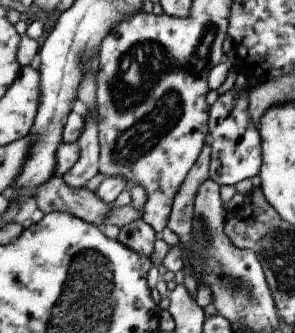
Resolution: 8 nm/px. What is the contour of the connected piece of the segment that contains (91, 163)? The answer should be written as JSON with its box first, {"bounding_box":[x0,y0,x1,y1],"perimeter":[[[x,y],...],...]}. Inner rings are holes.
{"bounding_box":[60,110,98,188],"perimeter":[[[86,110],[84,128],[76,140],[78,144],[78,160],[60,178],[70,188],[85,188],[84,184],[97,173],[98,170],[98,141],[96,112]]]}

